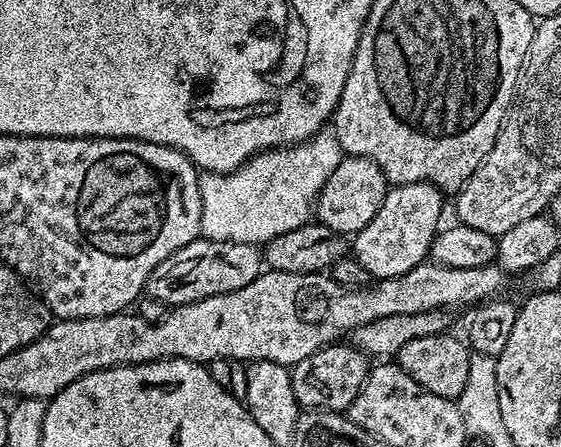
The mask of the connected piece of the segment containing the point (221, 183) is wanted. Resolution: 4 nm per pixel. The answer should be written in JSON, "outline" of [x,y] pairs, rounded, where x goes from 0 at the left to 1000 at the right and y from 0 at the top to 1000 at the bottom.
{"outline":[[[578,284],[549,315],[537,315],[531,324],[458,342],[412,387],[357,385],[355,425],[362,456],[357,523],[371,539],[414,539],[467,553],[478,539],[494,535],[494,526],[508,526],[508,517],[529,517],[529,508],[556,492],[561,445],[569,438],[572,418],[579,418],[579,400],[586,400],[586,391],[601,383],[601,365],[608,365],[613,349],[608,320],[601,320],[595,286]]]}

